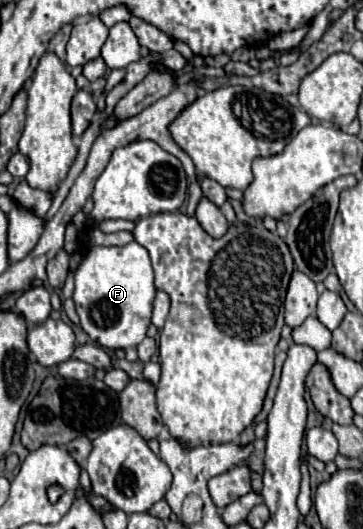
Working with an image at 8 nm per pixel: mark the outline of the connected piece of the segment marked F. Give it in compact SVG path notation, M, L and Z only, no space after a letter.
M138 242L126 246L92 246L76 270L74 304L84 332L102 348L134 348L146 338L154 300L154 272L146 248Z

